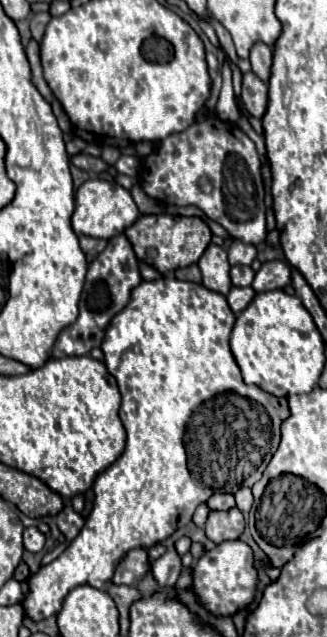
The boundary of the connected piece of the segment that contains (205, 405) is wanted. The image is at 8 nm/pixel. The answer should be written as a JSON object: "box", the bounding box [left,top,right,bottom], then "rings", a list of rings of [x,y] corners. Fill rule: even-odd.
{"box":[23,277,289,621],"rings":[[[163,277],[161,281],[143,281],[133,289],[129,305],[111,321],[101,345],[105,365],[117,379],[123,397],[119,415],[127,431],[127,447],[93,483],[95,505],[79,535],[55,561],[29,577],[29,589],[23,597],[27,617],[41,621],[57,615],[71,589],[79,585],[101,589],[111,581],[115,567],[131,549],[163,543],[171,533],[185,527],[197,505],[207,503],[213,493],[237,493],[241,487],[253,487],[261,479],[269,459],[277,451],[279,429],[289,417],[289,407],[287,399],[243,383],[229,349],[233,323],[235,313],[227,297],[205,289],[205,285]]]}

